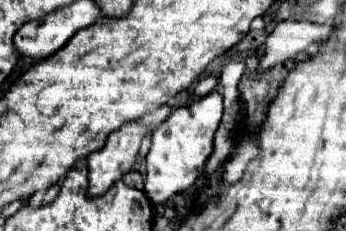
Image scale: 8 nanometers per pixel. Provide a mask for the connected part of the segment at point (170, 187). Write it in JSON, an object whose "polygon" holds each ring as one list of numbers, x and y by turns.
{"polygon":[[213,90,191,106,179,106,171,112,171,116,155,128,151,136,151,148,145,156,147,162,147,182,145,194,153,204,163,204,171,196,187,190,197,176,203,172,205,160,213,150,213,134,219,126,223,114,223,96]]}

